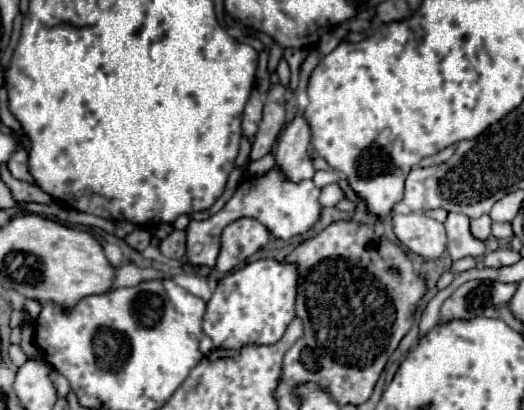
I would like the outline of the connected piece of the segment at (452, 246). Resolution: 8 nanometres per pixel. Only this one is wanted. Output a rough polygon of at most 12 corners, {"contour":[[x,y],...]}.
{"contour":[[463,214],[445,220],[451,260],[485,254],[485,242],[471,234]]}

